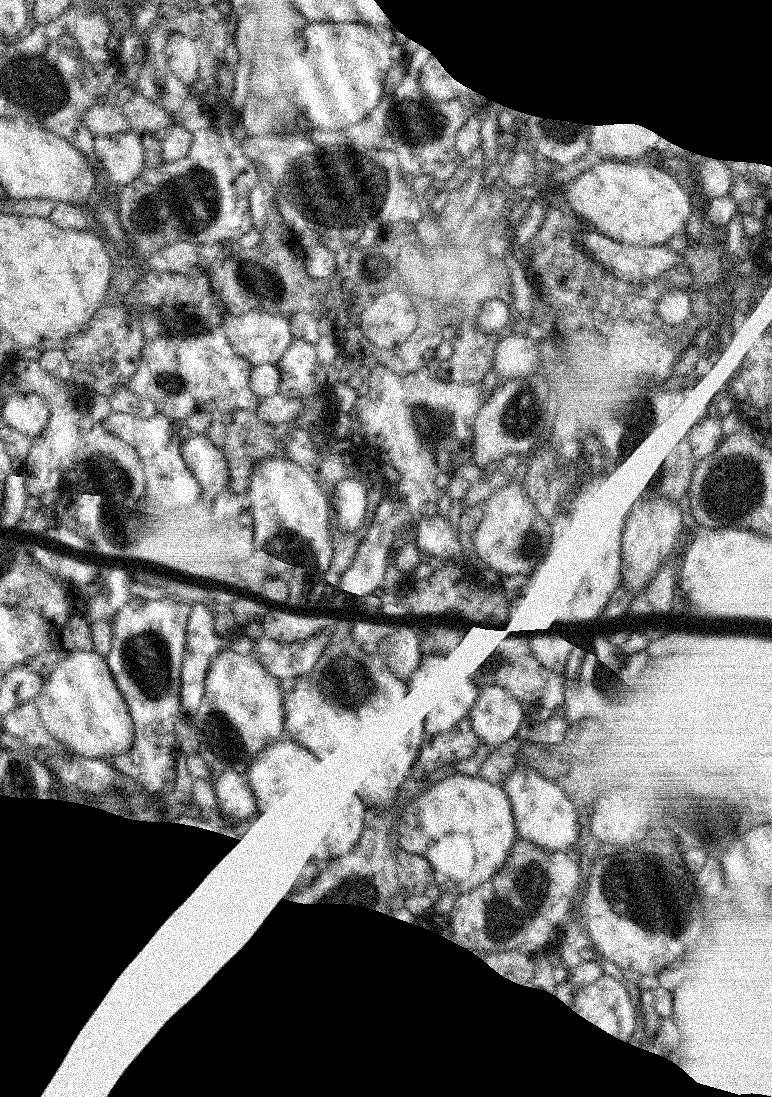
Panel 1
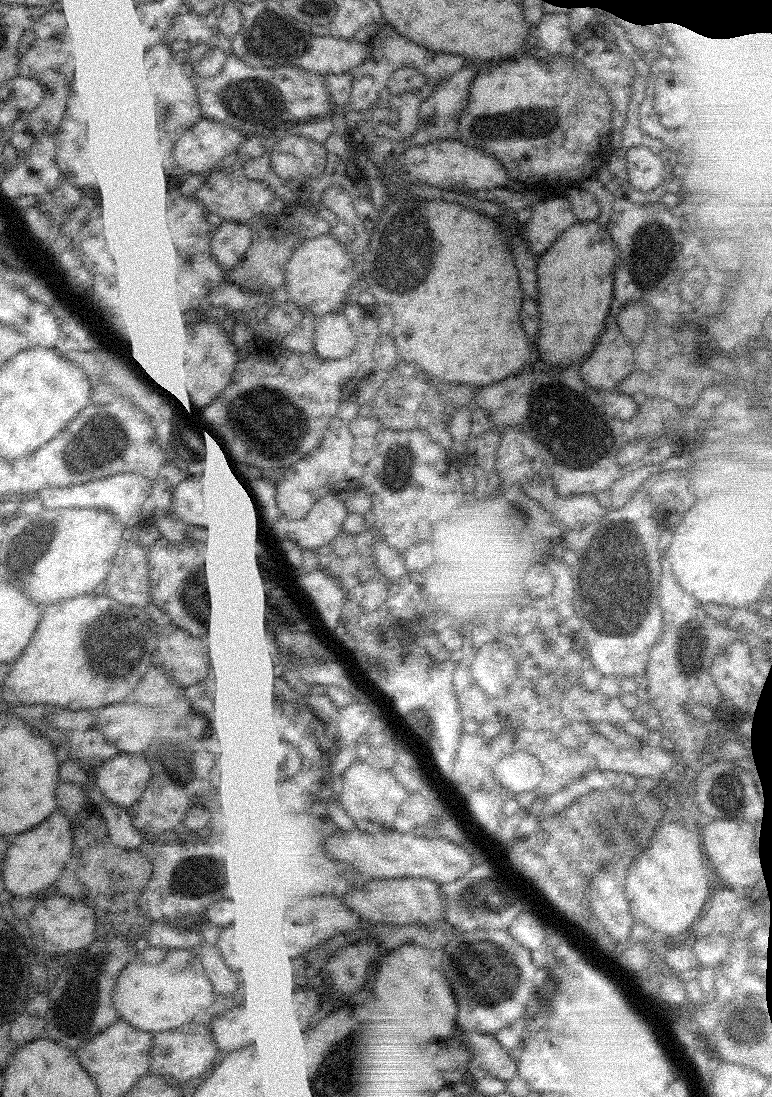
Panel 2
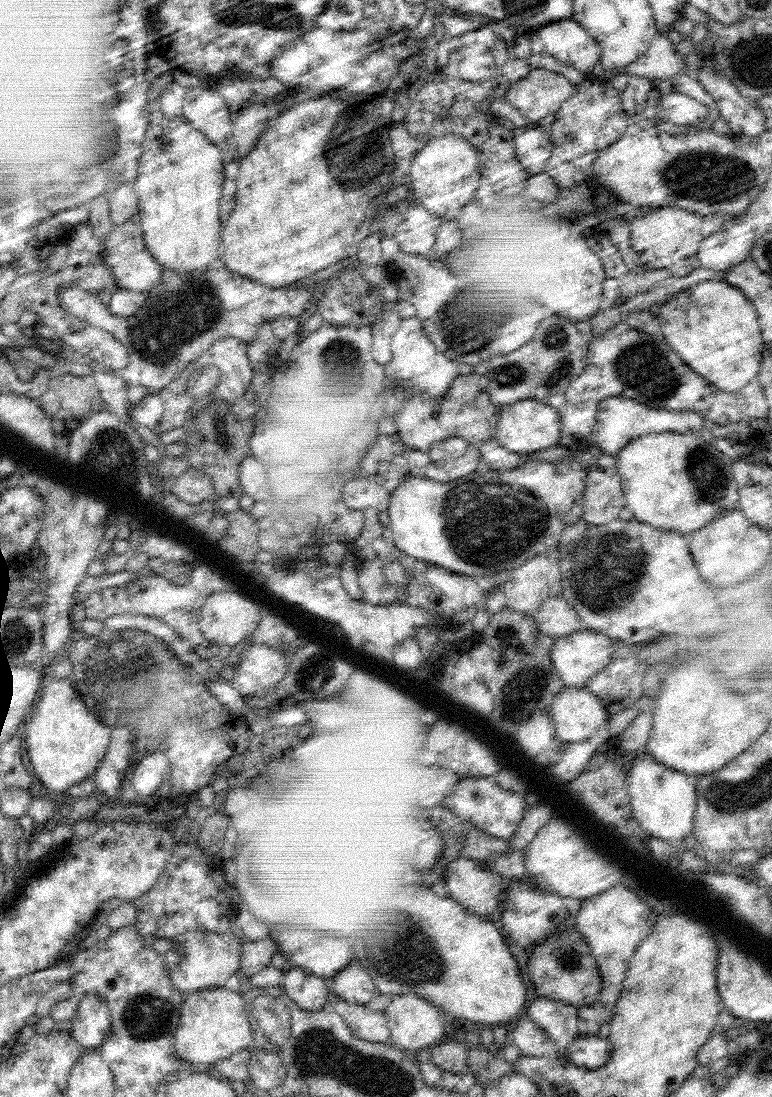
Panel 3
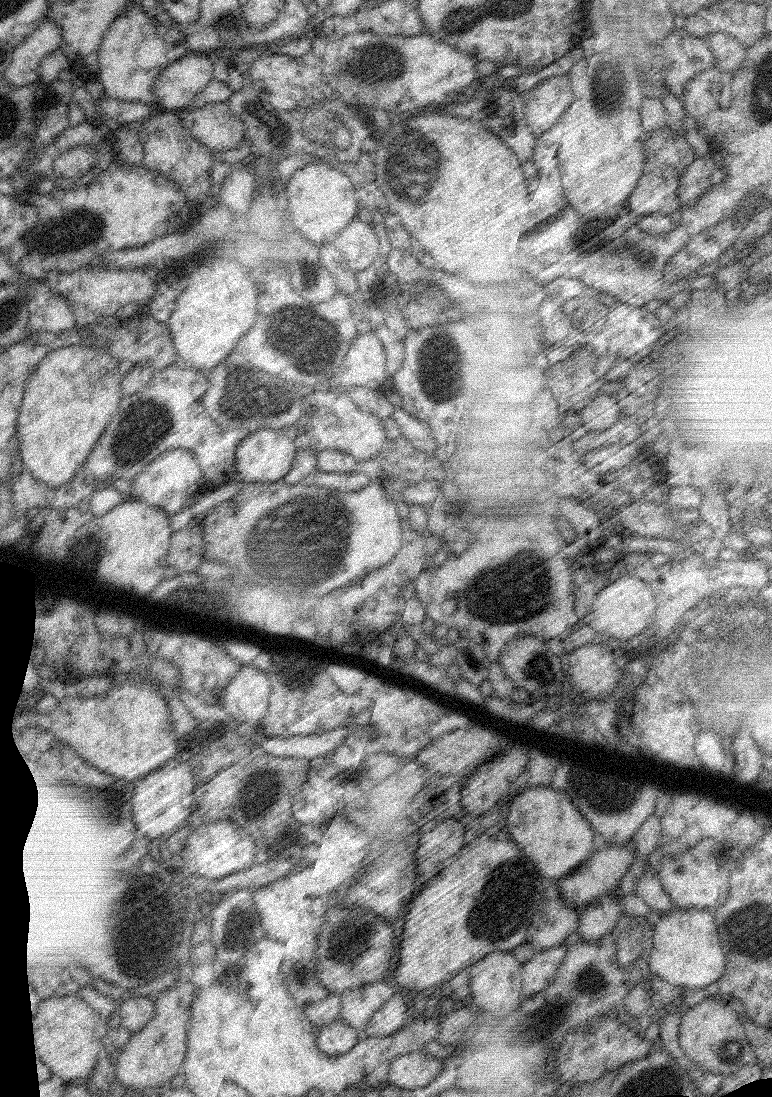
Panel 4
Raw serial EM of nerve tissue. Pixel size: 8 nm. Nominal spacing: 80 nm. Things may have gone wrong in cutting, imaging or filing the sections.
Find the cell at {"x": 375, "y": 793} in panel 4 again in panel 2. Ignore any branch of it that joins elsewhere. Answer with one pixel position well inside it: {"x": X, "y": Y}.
{"x": 308, "y": 923}

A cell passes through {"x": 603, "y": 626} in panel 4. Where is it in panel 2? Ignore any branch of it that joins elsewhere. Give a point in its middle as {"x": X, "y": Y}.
{"x": 518, "y": 772}

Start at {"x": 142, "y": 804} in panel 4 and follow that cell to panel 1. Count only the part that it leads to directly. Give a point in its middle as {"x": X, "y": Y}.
{"x": 545, "y": 816}

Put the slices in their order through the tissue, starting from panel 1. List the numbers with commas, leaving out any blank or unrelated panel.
1, 2, 3, 4

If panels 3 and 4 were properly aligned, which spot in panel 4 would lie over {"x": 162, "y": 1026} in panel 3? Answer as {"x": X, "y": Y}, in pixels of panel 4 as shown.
{"x": 738, "y": 941}

